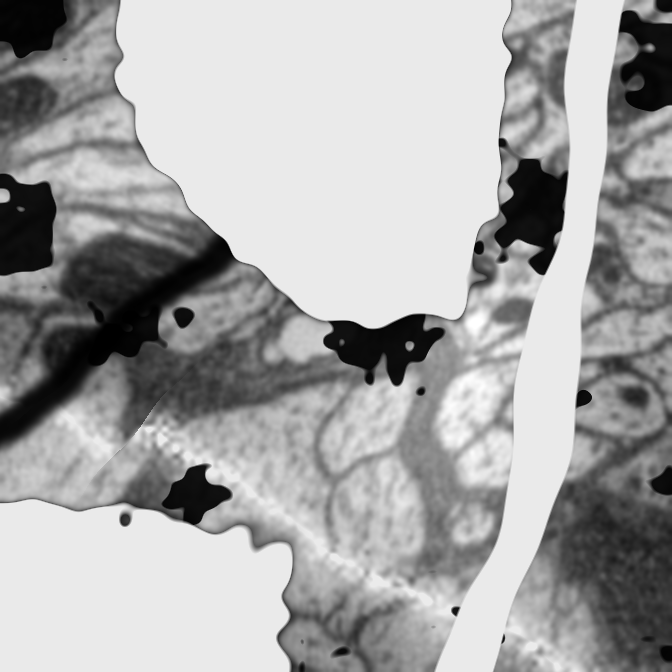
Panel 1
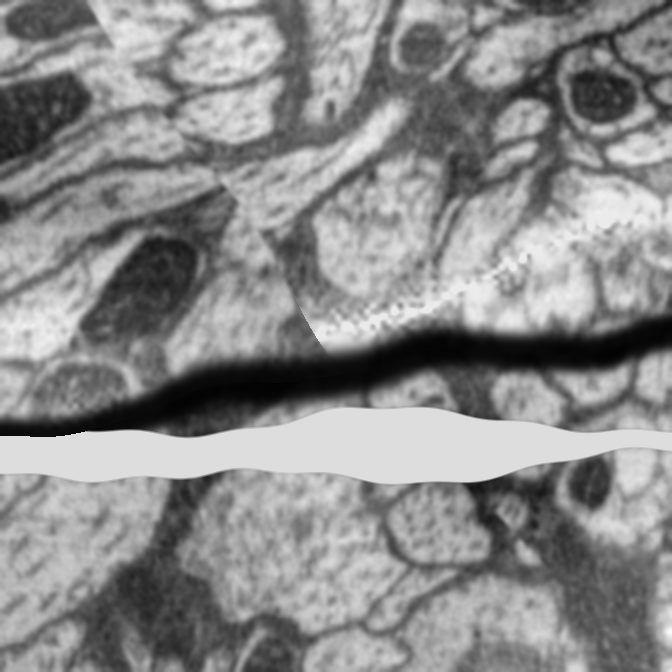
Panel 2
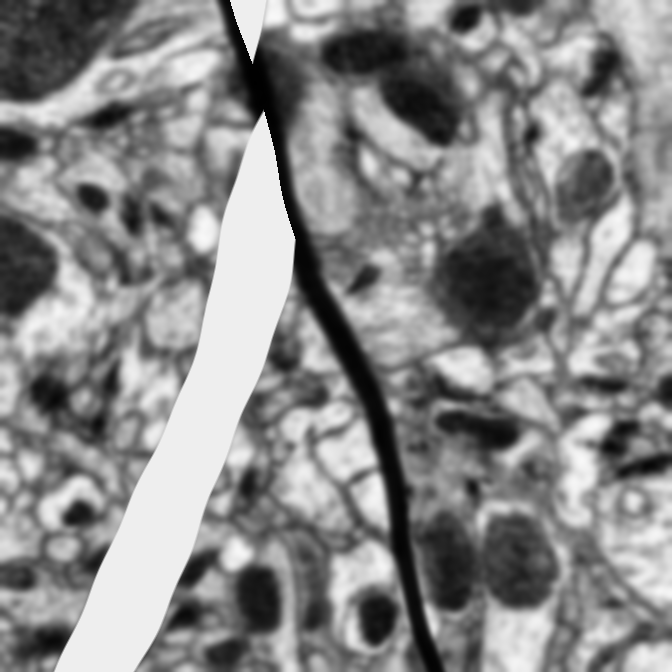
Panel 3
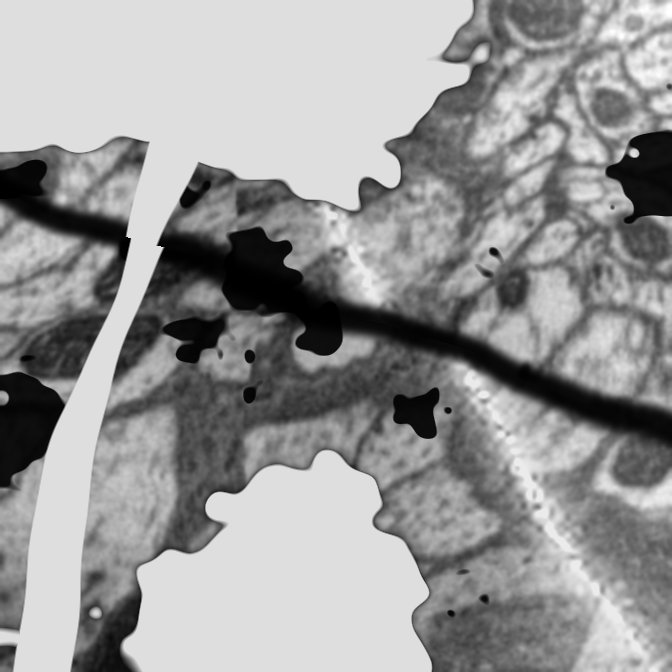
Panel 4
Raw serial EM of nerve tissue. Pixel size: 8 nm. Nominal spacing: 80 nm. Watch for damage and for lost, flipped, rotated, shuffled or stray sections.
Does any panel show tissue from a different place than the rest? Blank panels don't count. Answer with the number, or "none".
3

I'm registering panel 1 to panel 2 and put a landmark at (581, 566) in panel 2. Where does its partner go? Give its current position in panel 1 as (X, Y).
(602, 556)

